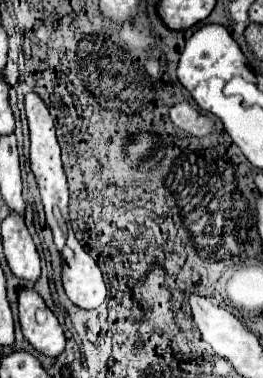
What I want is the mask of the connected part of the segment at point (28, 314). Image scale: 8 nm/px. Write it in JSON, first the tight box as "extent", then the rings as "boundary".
{"extent":[19,288,65,358],"boundary":[[[29,288],[19,292],[19,324],[25,338],[41,354],[55,358],[65,350],[65,334],[43,298]]]}

